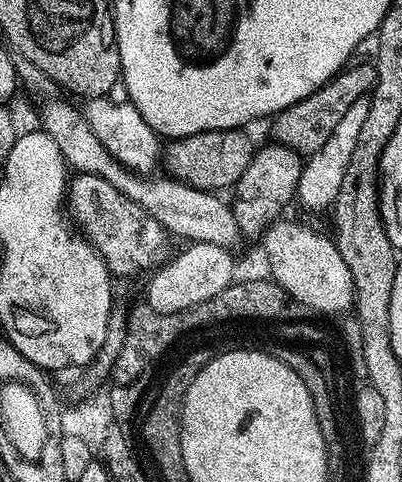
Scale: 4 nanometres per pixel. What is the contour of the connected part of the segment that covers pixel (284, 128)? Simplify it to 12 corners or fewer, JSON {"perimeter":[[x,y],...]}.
{"perimeter":[[376,64],[336,73],[276,113],[272,140],[302,155],[368,98]]}

